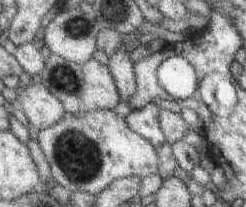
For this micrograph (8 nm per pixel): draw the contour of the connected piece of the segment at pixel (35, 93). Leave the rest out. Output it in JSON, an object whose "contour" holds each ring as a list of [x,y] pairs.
{"contour":[[[32,82],[18,90],[18,109],[24,121],[29,121],[38,129],[47,129],[68,114],[65,104],[44,83]]]}

